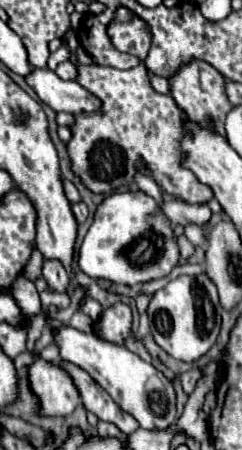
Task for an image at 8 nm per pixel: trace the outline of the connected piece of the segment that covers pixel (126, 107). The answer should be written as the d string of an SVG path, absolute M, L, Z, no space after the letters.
M90 64L78 66L78 78L86 90L102 100L102 108L92 114L78 114L72 126L72 140L66 144L72 170L96 194L124 192L132 186L136 160L144 160L162 192L174 194L190 204L204 204L214 194L200 184L194 172L180 164L180 136L184 136L184 112L172 96L158 94L148 80L144 64L130 70Z

